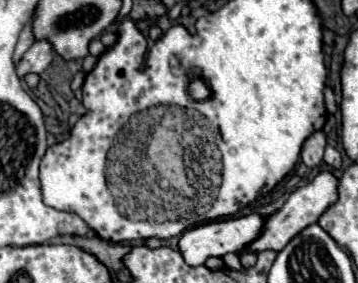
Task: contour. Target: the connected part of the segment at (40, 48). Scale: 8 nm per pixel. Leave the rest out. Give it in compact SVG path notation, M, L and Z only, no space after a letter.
M47 41L33 43L29 51L23 55L23 61L17 67L17 75L25 77L29 73L43 73L51 61L53 61L51 45L47 45Z

